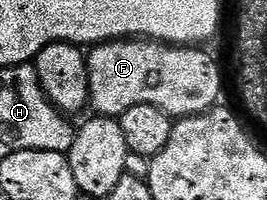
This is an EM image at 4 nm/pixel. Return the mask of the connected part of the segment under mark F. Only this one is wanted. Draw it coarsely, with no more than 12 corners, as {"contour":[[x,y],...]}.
{"contour":[[136,38],[86,59],[89,109],[152,104],[174,120],[214,109],[222,70],[205,49]]}

